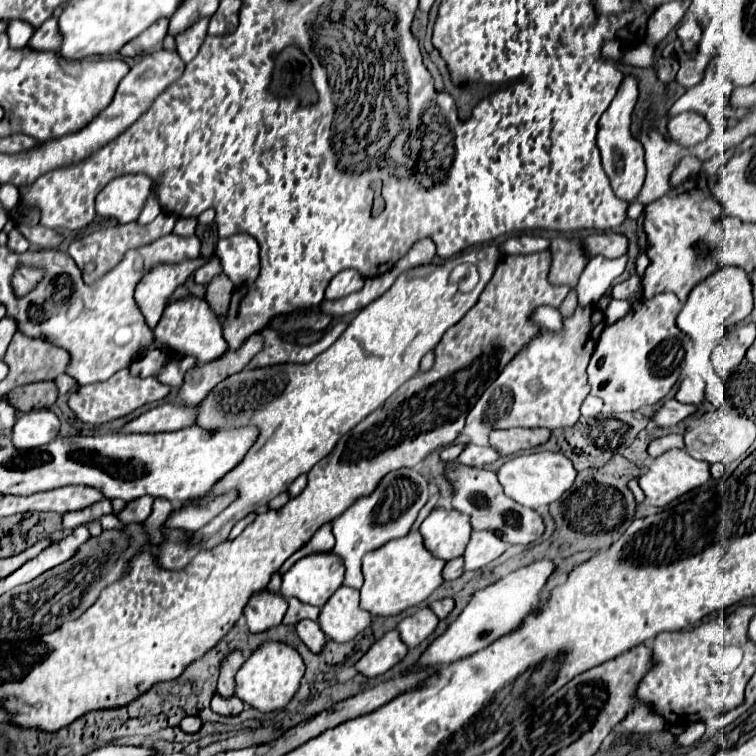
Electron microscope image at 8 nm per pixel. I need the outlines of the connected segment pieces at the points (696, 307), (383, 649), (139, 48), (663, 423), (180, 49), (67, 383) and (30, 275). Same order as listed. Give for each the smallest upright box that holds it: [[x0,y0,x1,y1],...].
[[677,267,753,341],[355,631,407,677],[119,21,169,57],[653,399,695,427],[175,19,209,63],[55,375,77,395],[11,267,39,297]]

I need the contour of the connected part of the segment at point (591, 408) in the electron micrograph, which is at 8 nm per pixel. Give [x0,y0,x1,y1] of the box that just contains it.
[581,395,603,417]

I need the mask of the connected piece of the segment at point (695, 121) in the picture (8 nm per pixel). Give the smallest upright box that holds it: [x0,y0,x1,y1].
[667,111,709,147]

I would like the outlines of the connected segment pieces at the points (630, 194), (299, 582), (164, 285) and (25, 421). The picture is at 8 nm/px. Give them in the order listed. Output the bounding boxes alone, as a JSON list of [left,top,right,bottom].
[[597,75,645,203],[281,551,345,607],[135,259,203,327],[13,409,59,449]]

